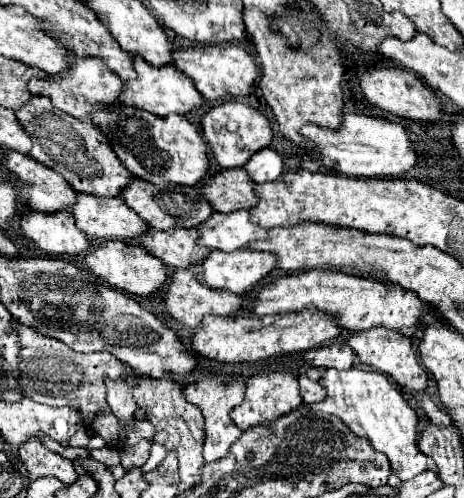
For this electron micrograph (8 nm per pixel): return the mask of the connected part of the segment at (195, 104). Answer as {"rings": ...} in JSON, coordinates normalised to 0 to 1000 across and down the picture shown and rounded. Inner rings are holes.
{"rings":[[[289,112],[289,141],[293,157],[267,165],[267,181],[259,193],[259,205],[284,217],[306,217],[319,225],[332,225],[341,233],[362,233],[362,229],[405,229],[409,221],[422,221],[440,213],[435,189],[418,177],[418,169],[371,129],[353,133],[328,133],[310,116]]]}

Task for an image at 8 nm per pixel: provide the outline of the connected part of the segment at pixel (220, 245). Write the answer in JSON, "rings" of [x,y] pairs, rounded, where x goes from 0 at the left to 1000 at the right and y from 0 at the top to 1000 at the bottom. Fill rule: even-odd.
{"rings":[[[534,422],[496,430],[461,426],[444,450],[431,450],[431,494],[478,506],[504,506],[543,482],[573,482],[573,474],[578,462],[539,446]]]}

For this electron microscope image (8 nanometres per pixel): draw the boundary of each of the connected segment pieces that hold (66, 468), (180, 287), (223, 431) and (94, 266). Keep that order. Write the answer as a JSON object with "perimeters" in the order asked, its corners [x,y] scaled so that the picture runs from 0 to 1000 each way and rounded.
{"perimeters":[[[[82,880],[60,884],[43,900],[43,924],[52,928],[65,960],[121,956],[134,968],[159,968],[168,960],[155,924],[142,924],[134,912],[103,904]]],[[[409,534],[409,538],[397,538],[397,542],[379,542],[371,550],[371,558],[362,562],[362,574],[358,582],[349,586],[349,606],[362,622],[362,631],[384,643],[388,651],[397,655],[409,655],[409,659],[427,659],[427,651],[435,647],[435,635],[440,631],[466,631],[466,635],[509,635],[517,618],[526,618],[534,606],[513,594],[513,590],[500,590],[500,586],[487,586],[487,582],[457,582],[440,570],[431,570],[418,554],[422,546],[422,534]]],[[[444,751],[444,759],[401,771],[392,779],[397,799],[422,815],[435,819],[435,831],[444,839],[444,876],[440,876],[440,924],[461,928],[474,924],[491,900],[517,880],[522,863],[496,843],[496,823],[509,819],[522,807],[526,795],[526,759],[522,755],[487,755],[487,751]]],[[[263,482],[216,486],[211,494],[203,494],[194,502],[194,510],[181,518],[181,526],[203,546],[203,554],[228,562],[241,578],[254,578],[254,582],[267,582],[267,586],[280,586],[280,590],[319,594],[319,590],[345,582],[353,562],[358,562],[353,530],[341,518],[323,514],[310,498],[263,486]]]]}

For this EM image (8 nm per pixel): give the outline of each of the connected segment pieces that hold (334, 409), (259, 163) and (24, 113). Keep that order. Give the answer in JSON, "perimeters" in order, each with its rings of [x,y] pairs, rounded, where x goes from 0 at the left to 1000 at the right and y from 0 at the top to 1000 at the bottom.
{"perimeters":[[[[707,739],[694,763],[707,783],[707,799],[698,807],[651,811],[653,817],[685,825],[703,835],[728,835],[763,871],[789,876],[802,896],[828,908],[841,924],[845,944],[862,964],[884,964],[909,944],[940,944],[935,924],[914,916],[901,900],[901,835],[871,803],[862,779],[823,751],[802,743],[724,743]]],[[[565,297],[539,313],[539,321],[526,329],[526,341],[543,357],[543,365],[565,369],[603,357],[603,349],[612,345],[612,321],[595,301]]],[[[69,193],[39,221],[39,245],[73,277],[65,313],[134,349],[164,386],[250,394],[284,361],[284,349],[263,337],[263,325],[254,321],[254,313],[246,313],[246,301],[237,297],[237,289],[228,289],[228,277],[211,265],[211,257],[203,257],[198,241],[164,241],[159,233],[129,225],[108,205],[108,197]]]]}

